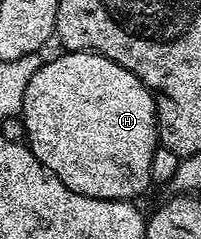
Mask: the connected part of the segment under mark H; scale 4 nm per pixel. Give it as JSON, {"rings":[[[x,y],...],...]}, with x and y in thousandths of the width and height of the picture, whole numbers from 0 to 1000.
{"rings":[[[333,213],[308,226],[279,247],[244,251],[239,264],[229,251],[199,272],[184,305],[164,305],[164,339],[144,339],[144,356],[124,372],[104,502],[114,498],[114,531],[134,544],[129,594],[144,603],[154,636],[184,657],[184,674],[204,674],[318,774],[363,791],[363,808],[403,808],[423,824],[468,833],[667,837],[677,828],[667,816],[692,816],[726,782],[756,778],[741,690],[761,690],[761,640],[776,615],[796,611],[766,393],[687,322],[642,305],[642,289],[542,255],[517,230],[468,230],[453,213]]]}

